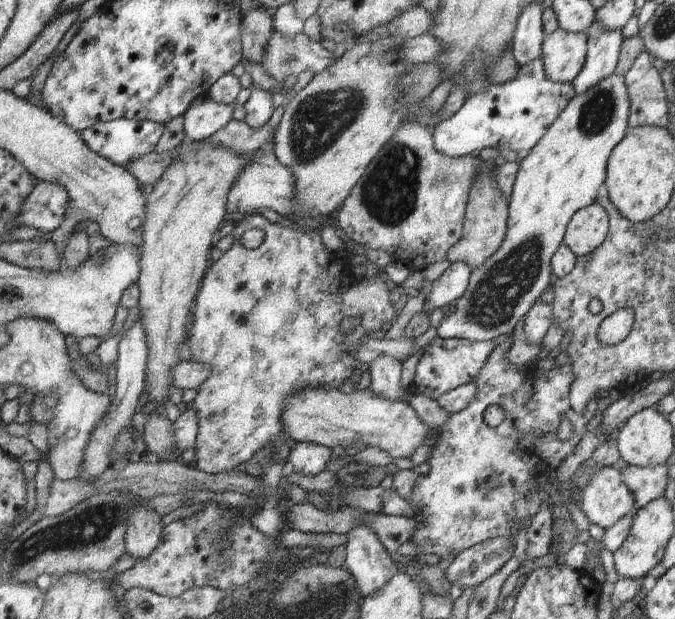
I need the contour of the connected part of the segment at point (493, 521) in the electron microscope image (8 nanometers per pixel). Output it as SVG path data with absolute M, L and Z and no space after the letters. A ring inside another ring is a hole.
M512 334L511 335L504 335L504 338L500 340L500 344L496 344L496 348L492 348L492 354L488 356L488 360L486 360L486 364L482 368L480 368L480 372L478 372L478 376L472 380L472 383L474 383L474 386L476 386L476 394L472 396L472 402L469 402L468 406L464 408L464 410L460 410L460 412L456 412L454 414L450 414L450 418L445 421L445 423L438 427L436 430L439 433L438 440L435 441L434 446L432 446L430 457L427 461L421 463L416 470L419 473L419 476L416 479L415 486L413 488L413 491L407 499L405 499L410 505L417 508L416 515L414 516L414 520L418 522L416 524L416 530L414 530L414 536L408 540L408 542L413 543L419 550L420 554L435 554L438 555L439 558L448 558L450 554L453 554L456 556L457 554L460 554L463 550L466 550L467 548L472 548L472 546L476 546L477 544L482 544L482 542L486 542L486 540L492 540L492 538L510 538L513 537L511 534L511 527L513 525L517 525L518 530L523 529L525 526L530 526L532 524L532 518L540 512L540 508L544 506L544 504L548 504L550 506L550 510L552 510L552 541L551 545L552 548L558 548L560 550L561 556L564 557L566 552L572 548L576 544L576 536L578 536L579 531L576 530L576 526L574 525L574 522L572 522L572 516L570 516L570 512L568 512L568 504L560 504L560 505L554 505L549 503L550 495L543 489L543 484L540 482L540 478L544 477L546 481L548 481L553 487L556 488L557 492L560 492L563 499L573 500L575 499L575 492L579 489L580 495L582 496L582 492L584 492L584 488L588 486L588 480L590 480L590 476L596 472L596 467L587 467L587 466L580 466L578 470L576 470L575 474L572 475L566 482L560 483L558 481L558 472L560 466L562 466L562 460L563 458L570 456L572 452L574 452L575 445L577 442L582 440L582 437L585 435L586 426L588 425L588 422L594 418L594 412L596 412L598 408L598 402L599 398L592 399L587 405L586 410L582 412L582 414L576 414L574 410L572 410L572 405L569 401L569 390L571 388L571 382L572 382L572 375L573 375L573 368L572 364L568 362L567 364L563 364L562 366L555 366L554 368L546 371L537 371L535 368L531 367L530 365L527 365L528 368L525 370L525 373L521 373L520 370L518 370L519 366L516 364L512 364L508 362L508 360L504 357L504 354L512 348L513 340L512 340ZM488 406L500 406L502 410L504 410L504 420L502 420L502 423L496 427L488 426L486 422L484 422L484 411ZM568 418L570 420L570 424L572 424L572 430L574 430L574 433L572 434L572 438L569 440L559 440L558 439L558 426L560 426L560 420Z

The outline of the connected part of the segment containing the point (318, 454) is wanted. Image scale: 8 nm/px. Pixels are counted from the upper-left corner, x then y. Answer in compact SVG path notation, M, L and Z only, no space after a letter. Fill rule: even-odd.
M296 442L286 459L288 466L298 474L316 476L326 470L332 458L332 451L328 447L314 442Z

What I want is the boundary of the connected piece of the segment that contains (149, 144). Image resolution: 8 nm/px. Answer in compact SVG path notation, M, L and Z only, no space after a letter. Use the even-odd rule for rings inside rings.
M120 118L110 122L97 122L83 130L80 138L88 148L92 149L92 152L97 152L98 156L126 168L126 164L130 164L132 160L138 160L154 151L158 140L162 138L164 126L163 123L154 121Z

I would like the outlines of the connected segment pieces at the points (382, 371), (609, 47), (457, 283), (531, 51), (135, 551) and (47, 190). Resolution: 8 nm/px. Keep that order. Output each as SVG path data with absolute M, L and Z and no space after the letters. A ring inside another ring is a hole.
M378 356L369 363L370 386L375 394L384 396L389 401L406 398L407 390L402 388L402 363L390 356Z
M596 21L585 33L588 40L584 66L571 82L576 96L584 94L615 72L624 40L621 30L604 30L602 24Z
M454 262L435 281L431 282L430 294L426 295L426 313L449 304L464 294L471 275L470 266L464 262Z
M532 2L517 20L514 40L512 40L512 56L517 66L526 66L535 58L541 57L541 48L545 34L542 27L542 8L540 4Z
M140 506L136 512L132 512L126 522L124 536L127 553L132 558L144 560L154 552L163 529L161 520L161 515L146 506Z
M37 181L32 192L24 198L20 212L14 218L14 226L30 226L53 231L62 224L66 214L68 194L64 188L51 182Z

